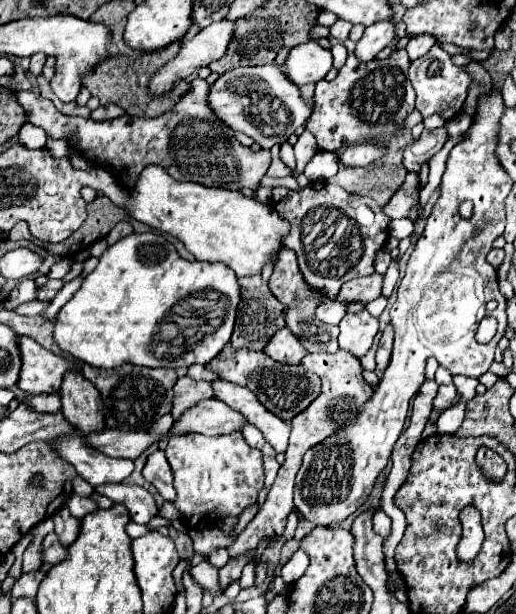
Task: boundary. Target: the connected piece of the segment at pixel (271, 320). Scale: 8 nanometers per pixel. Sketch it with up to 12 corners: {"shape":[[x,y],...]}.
{"shape":[[261,275],[237,279],[231,345],[261,351],[285,327],[285,305]]}

